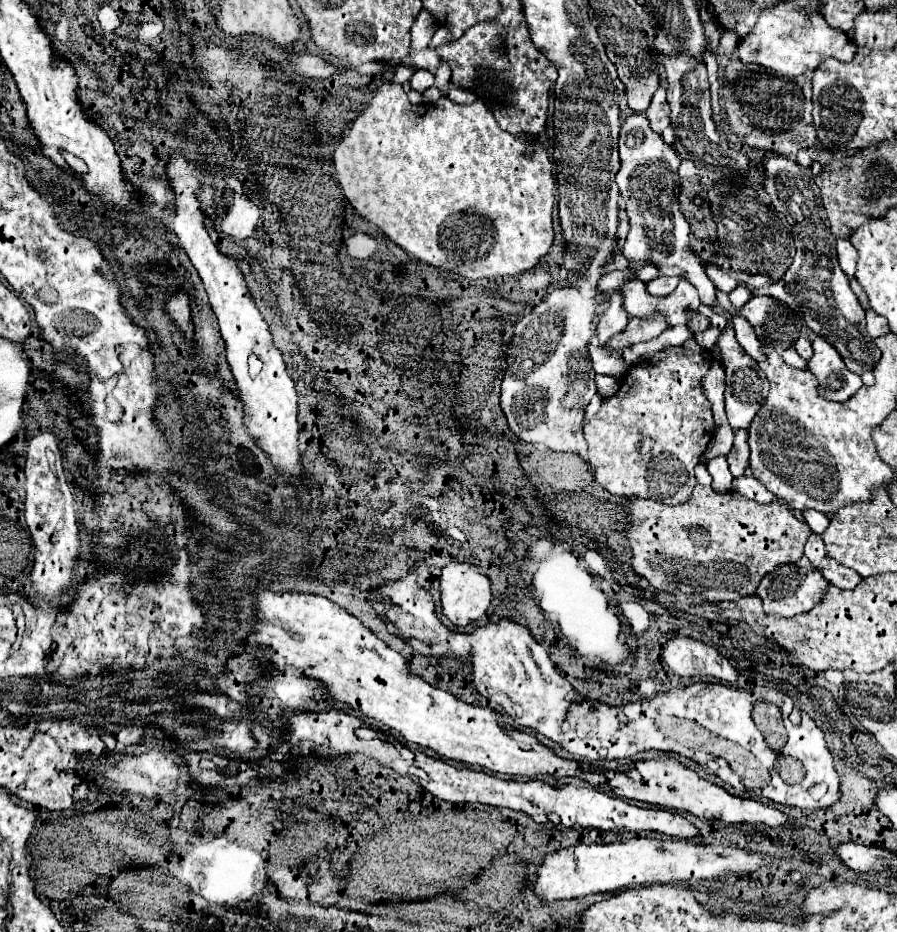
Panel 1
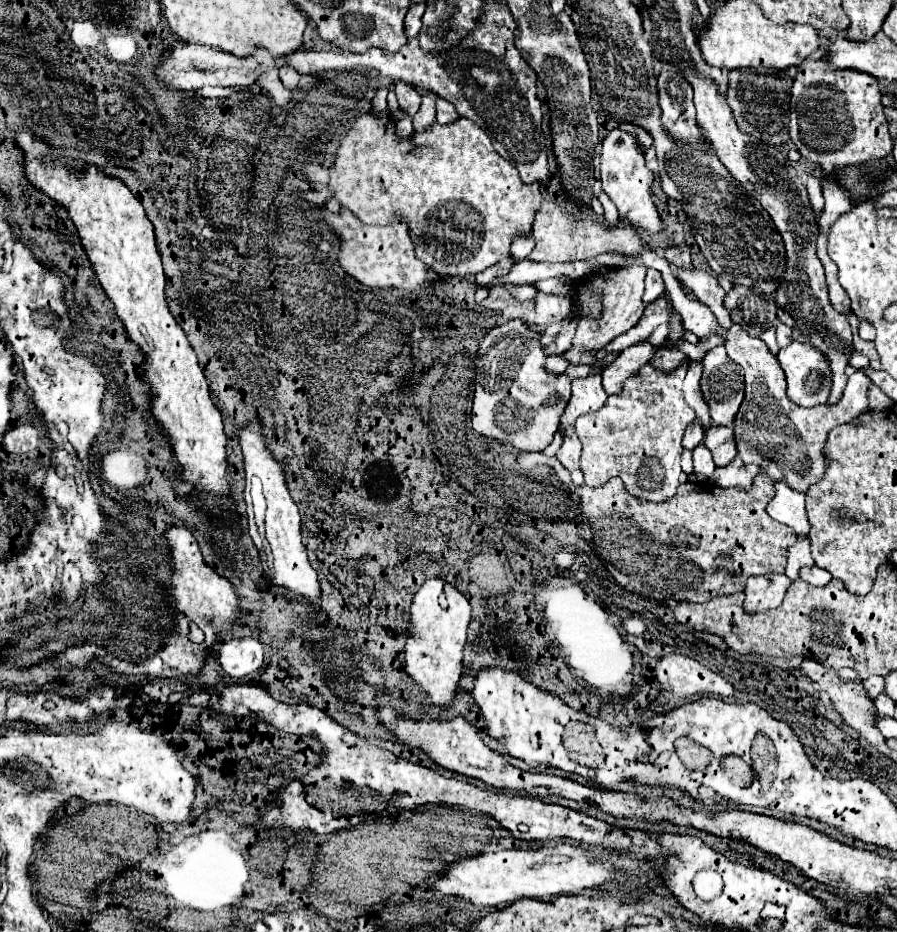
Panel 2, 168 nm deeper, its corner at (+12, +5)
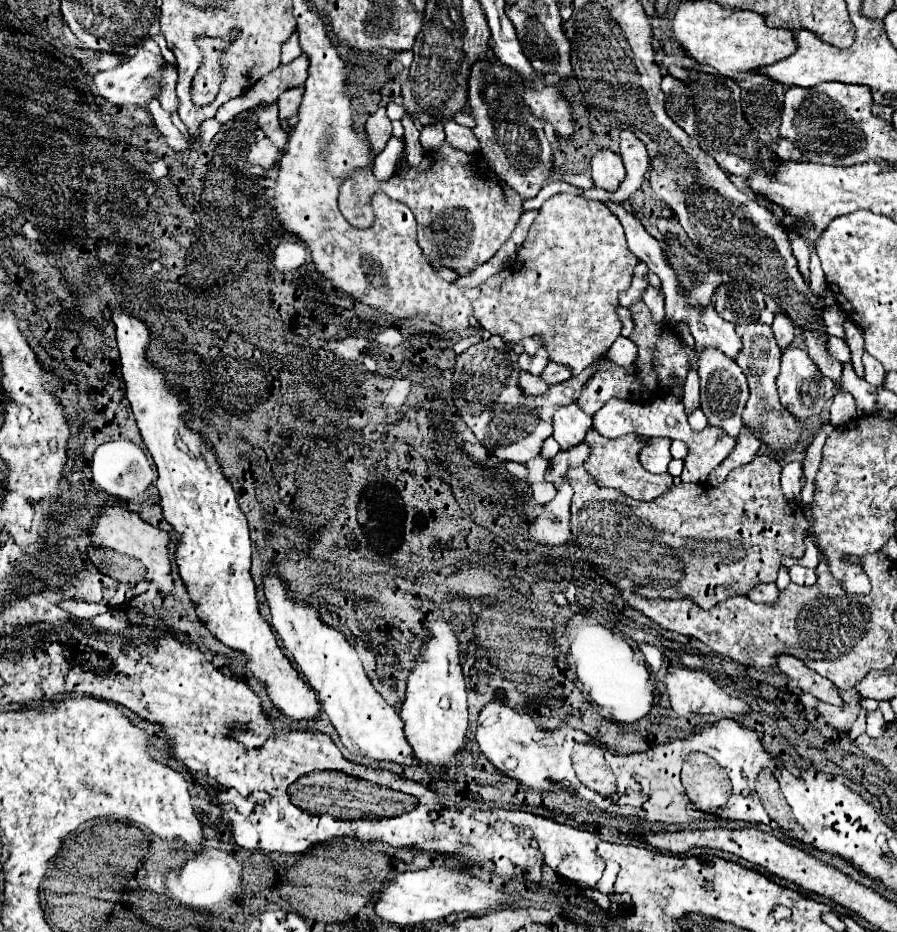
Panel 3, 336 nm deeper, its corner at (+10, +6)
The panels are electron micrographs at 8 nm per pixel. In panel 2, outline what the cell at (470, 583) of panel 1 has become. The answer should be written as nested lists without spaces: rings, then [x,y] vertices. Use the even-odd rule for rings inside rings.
[[[426,579],[410,605],[410,625],[406,629],[404,673],[428,695],[432,707],[446,709],[456,699],[456,689],[462,675],[462,651],[466,645],[466,629],[470,623],[468,599],[442,579]]]

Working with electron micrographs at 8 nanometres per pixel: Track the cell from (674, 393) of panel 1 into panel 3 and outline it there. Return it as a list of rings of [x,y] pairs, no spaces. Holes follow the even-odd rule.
[[[590,428],[586,432],[586,444],[596,444],[596,446],[592,448],[588,460],[584,462],[584,468],[600,486],[616,488],[634,500],[650,502],[650,500],[666,494],[672,488],[674,478],[672,478],[672,474],[652,474],[642,468],[638,444],[648,444],[648,440],[650,440],[648,436],[640,436],[640,434],[628,434],[628,436],[610,440],[610,438],[600,436],[594,428]]]

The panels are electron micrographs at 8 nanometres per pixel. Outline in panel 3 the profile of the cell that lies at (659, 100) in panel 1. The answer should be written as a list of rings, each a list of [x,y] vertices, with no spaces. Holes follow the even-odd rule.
[[[630,130],[620,132],[620,156],[626,166],[626,180],[620,184],[620,188],[616,192],[606,192],[602,188],[594,187],[583,190],[583,198],[600,200],[600,202],[622,202],[642,186],[644,174],[650,166],[650,156],[646,154],[642,140],[638,140]]]

